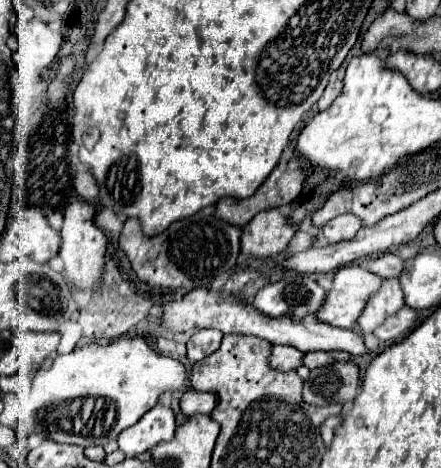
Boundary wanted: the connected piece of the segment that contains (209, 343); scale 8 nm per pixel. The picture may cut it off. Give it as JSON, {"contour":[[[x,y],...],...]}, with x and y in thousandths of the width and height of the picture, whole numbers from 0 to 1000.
{"contour":[[[447,705],[424,731],[424,765],[433,774],[451,774],[465,761],[483,756],[501,735],[506,714],[497,705]]]}

